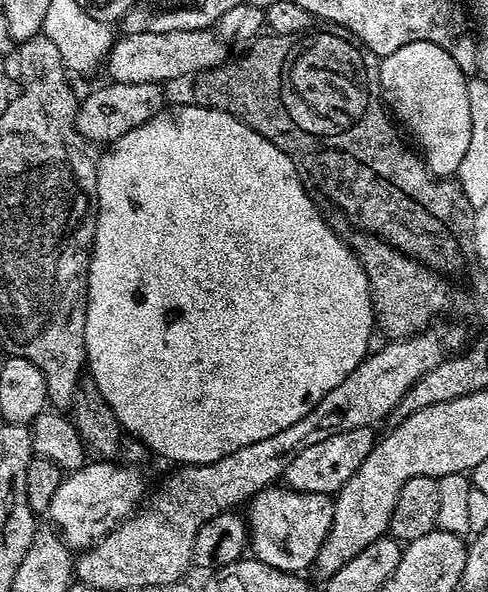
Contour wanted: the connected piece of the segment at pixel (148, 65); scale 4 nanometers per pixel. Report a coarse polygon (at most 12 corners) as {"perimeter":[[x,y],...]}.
{"perimeter":[[215,30],[134,33],[108,52],[108,79],[167,84],[219,67]]}

